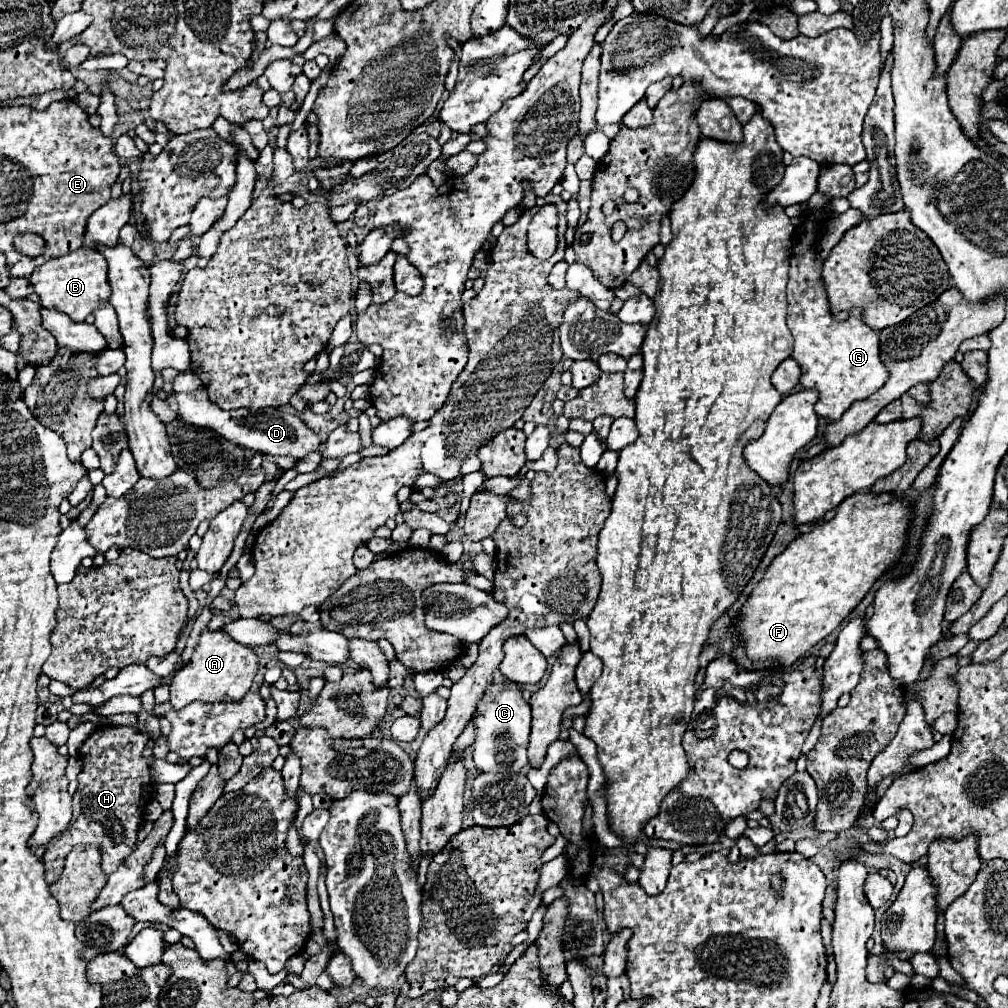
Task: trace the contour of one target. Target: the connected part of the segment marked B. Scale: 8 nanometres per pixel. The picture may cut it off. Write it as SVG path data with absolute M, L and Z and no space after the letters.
M83 246L63 258L49 260L33 270L29 276L35 292L39 294L39 304L51 310L65 312L73 322L85 322L93 308L101 302L109 302L111 286L107 282L107 260L99 250Z

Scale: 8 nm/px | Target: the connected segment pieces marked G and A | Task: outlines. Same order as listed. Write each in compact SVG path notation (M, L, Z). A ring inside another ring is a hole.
M827 208L811 212L805 224L797 228L797 232L809 234L801 234L793 246L787 284L787 326L795 338L793 358L801 366L801 386L819 390L815 412L835 422L845 414L845 410L849 410L853 402L865 400L875 394L887 382L889 370L879 358L879 334L863 322L861 310L851 312L851 316L843 322L833 320L831 316L829 298L821 280L823 258L815 248L817 236L813 234L819 230L819 220L825 214Z
M205 626L199 636L191 662L183 670L179 670L179 674L175 674L175 678L171 680L171 686L169 686L171 700L169 702L175 708L183 708L195 700L223 702L225 696L231 696L231 700L237 702L249 692L257 672L259 672L259 656L253 652L253 648L235 642L223 630L213 632Z

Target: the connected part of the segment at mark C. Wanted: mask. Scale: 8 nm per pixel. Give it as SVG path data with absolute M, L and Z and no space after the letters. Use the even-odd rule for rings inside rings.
M505 680L501 684L491 682L485 688L485 696L479 700L473 716L477 734L473 740L473 762L481 772L511 774L521 772L527 766L527 742L531 732L531 706L523 700L515 682Z

